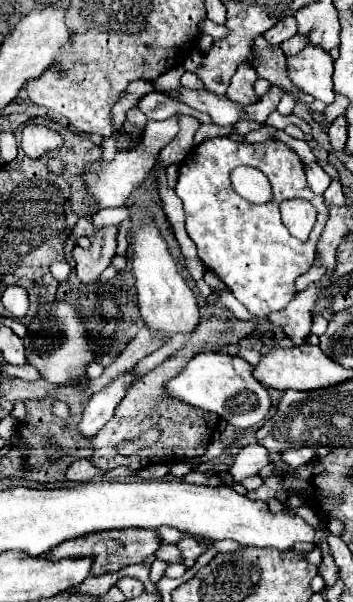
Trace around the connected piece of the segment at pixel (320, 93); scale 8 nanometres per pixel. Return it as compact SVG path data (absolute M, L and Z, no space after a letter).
M308 44L298 56L288 58L288 78L294 86L324 104L332 104L336 98L332 88L332 72L334 66L330 54L312 44Z

